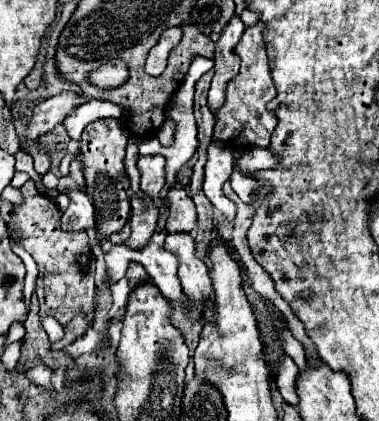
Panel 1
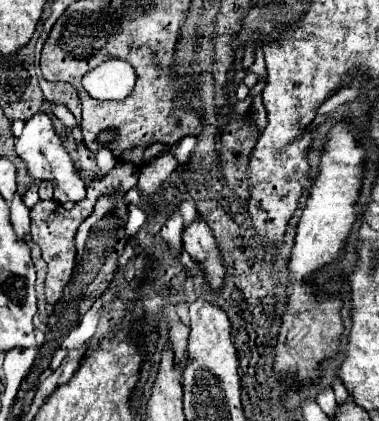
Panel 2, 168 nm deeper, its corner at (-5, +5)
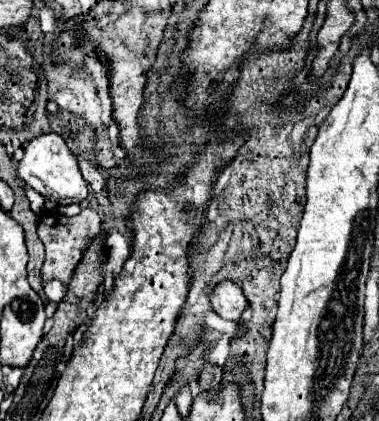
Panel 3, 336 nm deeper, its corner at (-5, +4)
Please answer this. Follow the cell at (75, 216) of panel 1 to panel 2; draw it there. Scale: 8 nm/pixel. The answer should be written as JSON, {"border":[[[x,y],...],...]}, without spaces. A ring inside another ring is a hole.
{"border":[[[36,114],[26,122],[24,132],[16,142],[16,154],[26,162],[30,178],[34,178],[36,182],[40,182],[40,180],[52,182],[54,199],[60,204],[64,204],[66,201],[78,202],[86,196],[86,186],[84,186],[82,178],[78,176],[68,152],[64,150],[60,136],[56,136],[52,120],[46,114]]]}

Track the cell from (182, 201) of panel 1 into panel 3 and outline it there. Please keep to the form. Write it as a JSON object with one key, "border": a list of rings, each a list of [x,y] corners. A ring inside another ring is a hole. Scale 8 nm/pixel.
{"border":[[[220,281],[214,285],[214,289],[208,293],[208,299],[214,307],[214,311],[228,321],[240,321],[240,315],[246,307],[246,297],[234,281]]]}

